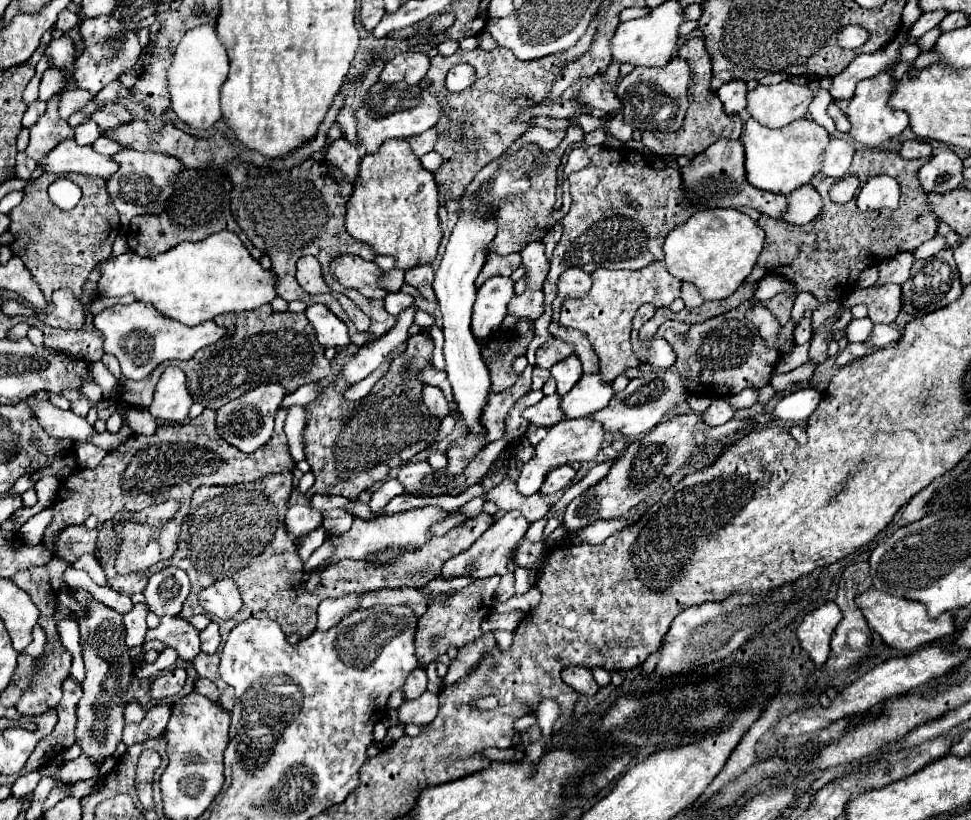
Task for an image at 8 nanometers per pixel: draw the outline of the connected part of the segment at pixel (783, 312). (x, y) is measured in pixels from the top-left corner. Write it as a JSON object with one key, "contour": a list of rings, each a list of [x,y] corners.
{"contour":[[[778,293],[774,299],[764,301],[762,305],[764,305],[764,307],[768,307],[780,323],[788,323],[788,317],[790,317],[790,307],[792,307],[794,299],[796,299],[796,297],[790,297],[788,293]]]}

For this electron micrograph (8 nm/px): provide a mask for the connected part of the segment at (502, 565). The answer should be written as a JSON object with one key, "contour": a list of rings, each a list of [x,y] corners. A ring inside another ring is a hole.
{"contour":[[[512,509],[512,511],[504,513],[490,529],[486,529],[476,539],[476,543],[470,549],[466,549],[460,555],[448,559],[442,565],[442,569],[440,569],[440,573],[436,577],[440,577],[440,579],[472,577],[474,581],[478,581],[478,579],[486,579],[486,577],[492,577],[492,575],[506,575],[508,573],[506,565],[510,561],[510,551],[514,551],[514,545],[518,545],[518,541],[524,537],[524,533],[526,533],[528,527],[530,527],[530,523],[526,521],[526,517],[520,511]]]}

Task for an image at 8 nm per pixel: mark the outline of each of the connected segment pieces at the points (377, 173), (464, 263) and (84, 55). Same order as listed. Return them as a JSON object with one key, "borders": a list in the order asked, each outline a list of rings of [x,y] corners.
{"borders":[[[[390,139],[384,141],[376,153],[368,153],[360,159],[354,191],[346,203],[346,231],[354,239],[372,245],[378,255],[392,255],[398,269],[410,269],[414,265],[430,263],[436,257],[442,239],[438,205],[438,185],[434,181],[434,175],[420,165],[420,159],[412,153],[406,139]]],[[[536,145],[540,151],[540,157],[536,159],[536,167],[530,171],[500,171],[488,185],[486,189],[478,191],[476,197],[476,209],[472,211],[462,211],[458,217],[458,223],[452,229],[452,235],[448,239],[446,251],[442,255],[440,267],[436,271],[436,279],[434,279],[434,293],[444,317],[444,359],[446,359],[446,375],[448,381],[452,385],[452,393],[454,393],[454,401],[458,403],[460,415],[464,417],[468,429],[472,429],[474,433],[482,431],[480,425],[480,413],[482,407],[486,405],[486,397],[490,393],[490,373],[488,367],[480,355],[480,345],[474,339],[472,331],[470,331],[470,315],[472,315],[472,305],[476,299],[476,287],[474,281],[482,269],[482,265],[486,263],[486,249],[490,245],[490,241],[496,237],[496,213],[498,213],[498,203],[508,199],[510,195],[520,195],[526,193],[530,189],[530,175],[538,173],[544,163],[548,159],[542,159],[544,149],[540,145]]],[[[114,15],[84,19],[80,23],[80,37],[84,41],[84,51],[74,61],[74,79],[80,89],[88,89],[92,95],[102,91],[108,83],[116,81],[122,73],[132,71],[142,53],[138,33],[128,29],[122,19]]]]}

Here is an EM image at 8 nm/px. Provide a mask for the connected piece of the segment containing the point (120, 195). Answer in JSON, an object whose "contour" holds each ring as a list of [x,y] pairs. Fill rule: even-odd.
{"contour":[[[122,151],[114,155],[122,167],[118,169],[118,175],[112,175],[108,179],[108,193],[112,197],[114,207],[120,213],[122,225],[128,225],[136,215],[160,215],[164,213],[164,203],[172,197],[174,185],[178,181],[178,175],[182,173],[184,165],[180,159],[174,159],[166,153],[140,153],[140,151]]]}

